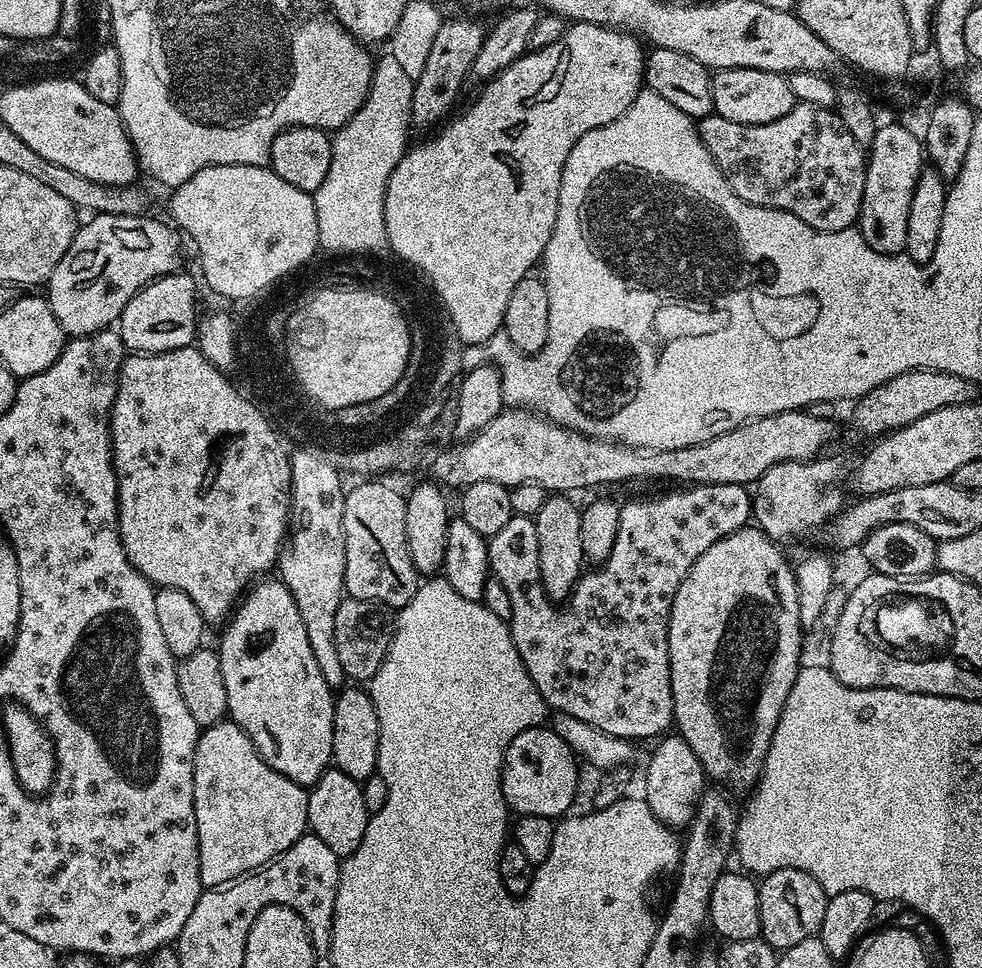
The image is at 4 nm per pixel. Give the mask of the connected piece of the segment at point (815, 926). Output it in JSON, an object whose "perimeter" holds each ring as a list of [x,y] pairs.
{"perimeter":[[[793,868],[774,870],[769,876],[759,881],[760,885],[760,935],[770,946],[777,950],[783,950],[790,946],[798,946],[798,942],[806,942],[806,938],[816,936],[822,926],[822,918],[826,915],[828,905],[828,893],[822,890],[822,886],[810,874]]]}

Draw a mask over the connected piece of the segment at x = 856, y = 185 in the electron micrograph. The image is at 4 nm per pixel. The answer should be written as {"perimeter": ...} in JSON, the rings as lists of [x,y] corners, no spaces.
{"perimeter":[[[797,103],[796,107],[790,110],[790,114],[786,114],[774,122],[766,122],[765,124],[743,124],[742,122],[734,122],[730,118],[722,118],[721,116],[713,114],[703,117],[699,121],[698,131],[700,139],[703,140],[704,144],[710,150],[714,162],[720,167],[722,174],[730,182],[734,194],[738,194],[738,198],[742,198],[754,206],[766,206],[767,208],[777,208],[783,212],[789,212],[790,214],[794,214],[794,218],[802,218],[802,222],[806,222],[806,226],[810,226],[814,230],[822,230],[823,232],[846,230],[847,228],[853,227],[859,221],[860,207],[864,201],[866,152],[865,149],[860,149],[863,148],[861,141],[856,140],[854,134],[846,128],[846,122],[841,118],[839,111]]]}

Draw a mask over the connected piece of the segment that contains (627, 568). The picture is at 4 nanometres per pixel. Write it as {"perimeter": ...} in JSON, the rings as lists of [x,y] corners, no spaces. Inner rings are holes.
{"perimeter":[[[693,484],[681,487],[680,490],[681,492],[664,492],[661,496],[650,497],[649,500],[634,500],[628,505],[625,503],[620,510],[620,529],[618,530],[618,538],[614,542],[614,550],[610,552],[610,558],[604,560],[603,564],[583,573],[582,586],[578,586],[572,591],[563,607],[557,606],[548,597],[542,584],[538,570],[538,530],[533,517],[513,514],[510,522],[506,522],[506,526],[502,526],[502,530],[498,530],[498,534],[487,537],[488,566],[491,575],[498,582],[502,582],[502,586],[508,591],[514,609],[514,614],[507,621],[508,628],[512,632],[514,646],[517,647],[518,654],[521,655],[521,660],[547,707],[553,713],[571,714],[579,721],[588,722],[599,730],[604,730],[606,734],[620,736],[629,742],[648,740],[651,736],[663,737],[674,724],[674,694],[672,693],[670,678],[668,627],[670,626],[670,612],[674,606],[674,594],[678,594],[678,586],[682,586],[682,578],[686,578],[690,566],[694,566],[694,562],[698,562],[698,558],[702,558],[702,554],[706,554],[706,550],[710,550],[710,546],[714,546],[714,542],[718,542],[745,527],[754,516],[752,510],[753,493],[743,484]]]}

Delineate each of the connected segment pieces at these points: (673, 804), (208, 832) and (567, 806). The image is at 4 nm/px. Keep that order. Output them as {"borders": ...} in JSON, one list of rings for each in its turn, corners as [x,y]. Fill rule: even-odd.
{"borders":[[[[668,734],[659,741],[648,760],[648,773],[644,776],[643,799],[659,820],[673,830],[684,830],[692,823],[696,805],[706,791],[706,777],[694,750],[679,734]]],[[[231,719],[203,729],[194,754],[194,818],[198,826],[200,886],[219,890],[247,876],[282,855],[308,828],[308,792],[305,785],[290,782],[258,754],[254,742]]],[[[551,726],[523,730],[510,742],[500,771],[505,802],[513,813],[520,816],[563,817],[572,811],[579,790],[580,769],[577,755]]]]}

